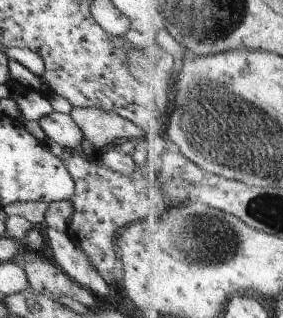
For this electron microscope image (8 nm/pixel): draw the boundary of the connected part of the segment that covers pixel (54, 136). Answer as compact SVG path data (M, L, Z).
M51 112L38 119L38 127L42 129L46 142L57 144L61 149L74 149L83 144L82 131L70 119L70 115Z

